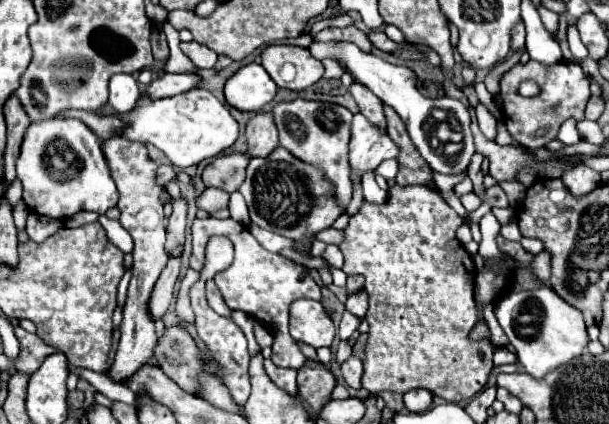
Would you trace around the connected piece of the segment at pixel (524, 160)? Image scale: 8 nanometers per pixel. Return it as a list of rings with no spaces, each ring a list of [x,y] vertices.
[[[470,106],[470,112],[472,112],[472,134],[474,134],[474,140],[476,140],[476,152],[484,154],[484,156],[490,160],[488,174],[490,174],[496,182],[516,180],[516,172],[518,172],[518,168],[524,166],[524,164],[532,166],[532,168],[536,170],[536,173],[538,175],[540,174],[540,170],[542,170],[542,166],[544,166],[546,162],[534,162],[530,150],[526,150],[526,148],[498,146],[496,142],[490,142],[490,140],[480,132],[472,106]]]

